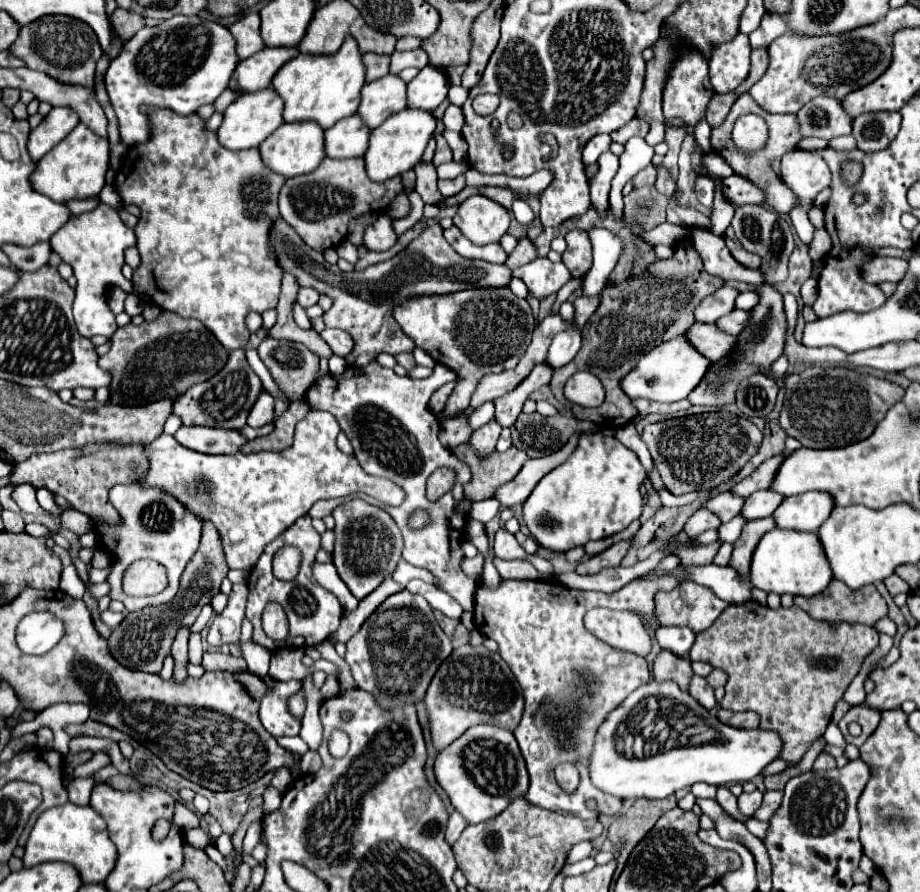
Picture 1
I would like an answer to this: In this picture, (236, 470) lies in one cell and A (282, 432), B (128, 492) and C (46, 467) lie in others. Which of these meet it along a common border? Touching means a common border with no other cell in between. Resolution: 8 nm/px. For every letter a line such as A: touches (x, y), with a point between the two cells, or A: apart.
A: touches (279, 450)
B: touches (173, 499)
C: touches (147, 465)

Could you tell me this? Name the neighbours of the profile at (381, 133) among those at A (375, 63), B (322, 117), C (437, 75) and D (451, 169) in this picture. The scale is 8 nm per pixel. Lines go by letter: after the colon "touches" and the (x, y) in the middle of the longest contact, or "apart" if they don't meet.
A: apart
B: apart
C: touches (419, 109)
D: apart

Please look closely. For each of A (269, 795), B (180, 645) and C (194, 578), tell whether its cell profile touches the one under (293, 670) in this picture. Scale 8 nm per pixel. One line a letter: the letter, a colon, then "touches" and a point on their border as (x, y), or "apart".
A: apart
B: apart
C: apart

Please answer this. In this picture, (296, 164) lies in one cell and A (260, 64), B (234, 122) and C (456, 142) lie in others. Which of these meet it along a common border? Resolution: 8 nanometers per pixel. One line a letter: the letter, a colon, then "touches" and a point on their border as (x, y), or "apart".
A: apart
B: touches (270, 134)
C: apart

